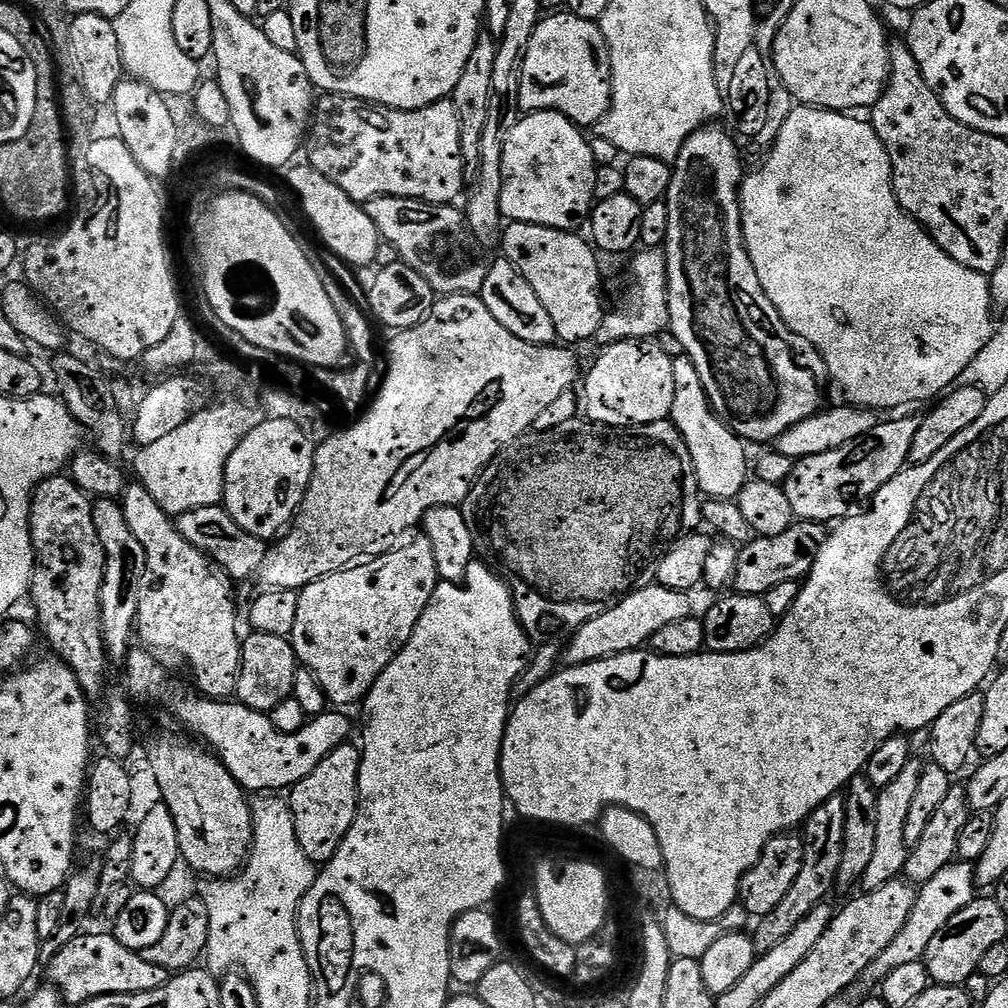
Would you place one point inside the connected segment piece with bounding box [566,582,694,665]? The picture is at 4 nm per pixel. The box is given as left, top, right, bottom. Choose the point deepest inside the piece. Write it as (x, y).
(628, 627)

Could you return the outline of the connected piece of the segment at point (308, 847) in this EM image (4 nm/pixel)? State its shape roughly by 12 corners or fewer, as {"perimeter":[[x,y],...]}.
{"perimeter":[[338,746],[290,790],[298,846],[334,858],[356,817],[362,752]]}

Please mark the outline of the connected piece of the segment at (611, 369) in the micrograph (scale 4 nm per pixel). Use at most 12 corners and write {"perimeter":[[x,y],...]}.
{"perimeter":[[617,339],[584,380],[583,415],[612,428],[669,419],[673,357]]}

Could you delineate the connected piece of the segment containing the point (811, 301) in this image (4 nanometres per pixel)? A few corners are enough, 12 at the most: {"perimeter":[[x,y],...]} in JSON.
{"perimeter":[[793,107],[750,262],[851,403],[935,401],[988,276],[900,207],[871,123]]}

